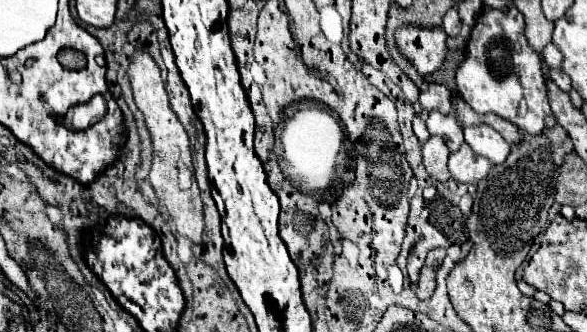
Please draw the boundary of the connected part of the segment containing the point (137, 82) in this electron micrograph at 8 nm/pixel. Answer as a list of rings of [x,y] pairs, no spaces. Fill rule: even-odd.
[[[136,52],[130,60],[128,76],[132,82],[134,100],[144,114],[146,126],[148,126],[152,142],[154,142],[154,160],[152,160],[150,182],[156,190],[156,196],[166,204],[166,208],[172,216],[172,222],[176,226],[176,232],[194,244],[202,244],[202,232],[204,232],[202,210],[204,210],[204,206],[202,206],[198,184],[192,178],[190,188],[180,188],[180,178],[178,178],[180,170],[194,170],[192,152],[190,152],[190,138],[186,134],[184,126],[178,122],[178,116],[174,114],[174,110],[170,110],[170,96],[166,94],[166,86],[160,78],[160,68],[148,54]]]

